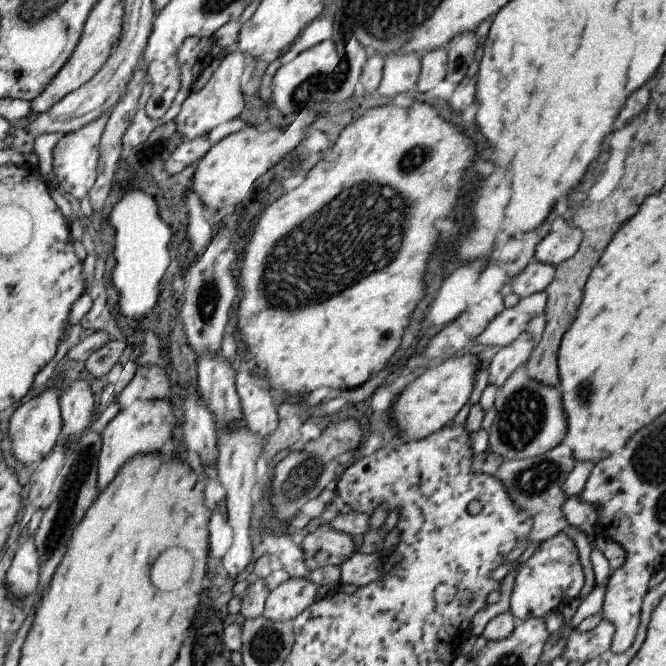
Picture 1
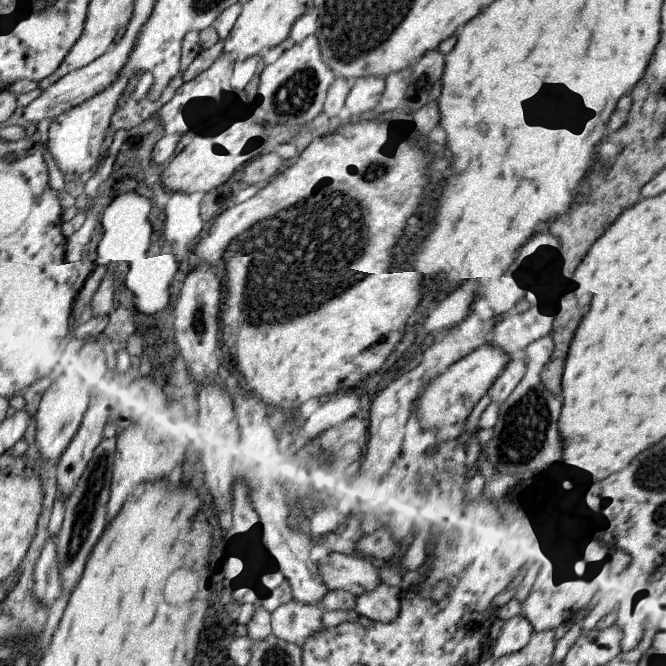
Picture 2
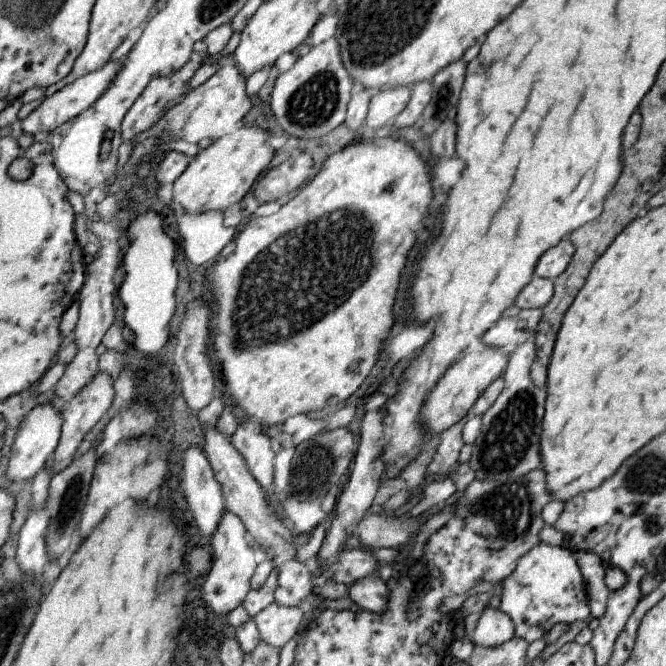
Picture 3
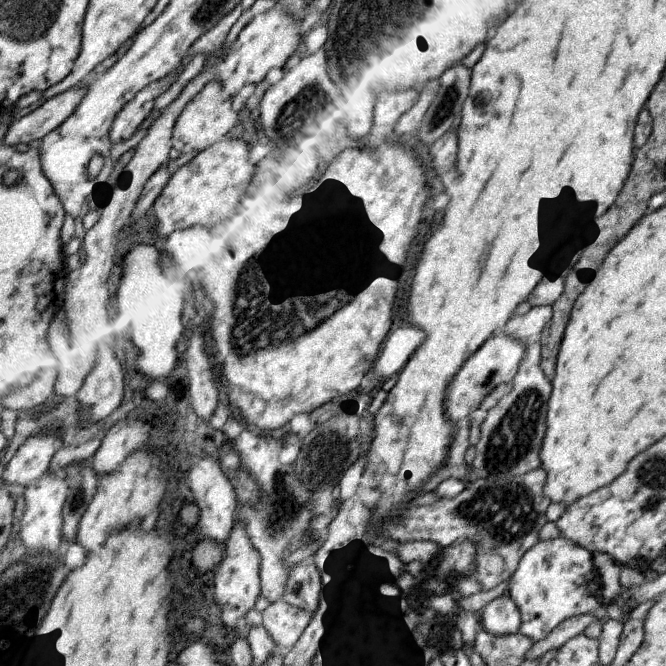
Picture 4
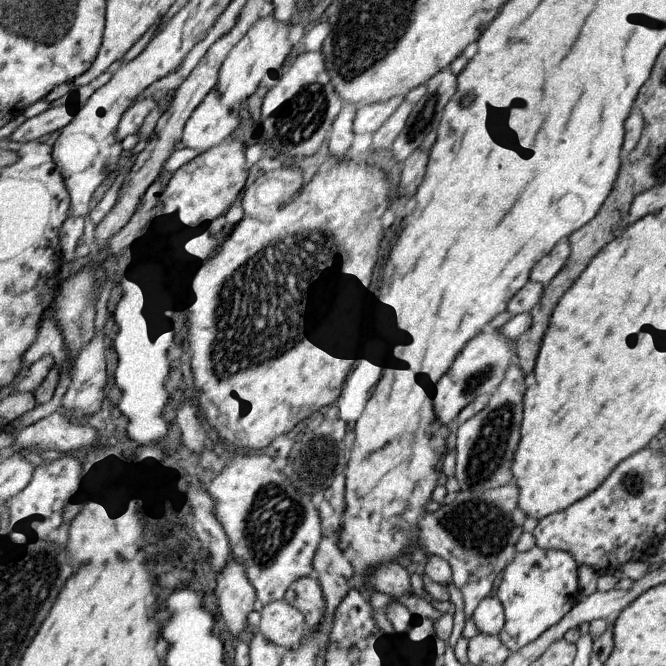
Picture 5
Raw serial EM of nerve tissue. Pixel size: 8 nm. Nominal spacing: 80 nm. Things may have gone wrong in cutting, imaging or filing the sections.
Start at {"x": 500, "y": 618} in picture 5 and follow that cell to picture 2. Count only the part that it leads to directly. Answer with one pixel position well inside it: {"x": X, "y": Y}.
{"x": 515, "y": 634}

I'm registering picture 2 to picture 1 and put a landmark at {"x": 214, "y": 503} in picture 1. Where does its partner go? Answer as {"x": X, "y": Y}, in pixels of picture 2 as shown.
{"x": 222, "y": 515}

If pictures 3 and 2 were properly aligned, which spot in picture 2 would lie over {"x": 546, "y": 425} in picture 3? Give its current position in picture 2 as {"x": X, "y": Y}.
{"x": 558, "y": 427}

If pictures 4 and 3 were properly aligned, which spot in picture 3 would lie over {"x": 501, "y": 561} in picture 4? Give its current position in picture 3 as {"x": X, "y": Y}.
{"x": 493, "y": 567}

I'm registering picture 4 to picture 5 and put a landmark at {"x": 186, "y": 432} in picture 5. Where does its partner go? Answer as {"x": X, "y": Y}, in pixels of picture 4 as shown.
{"x": 201, "y": 420}

